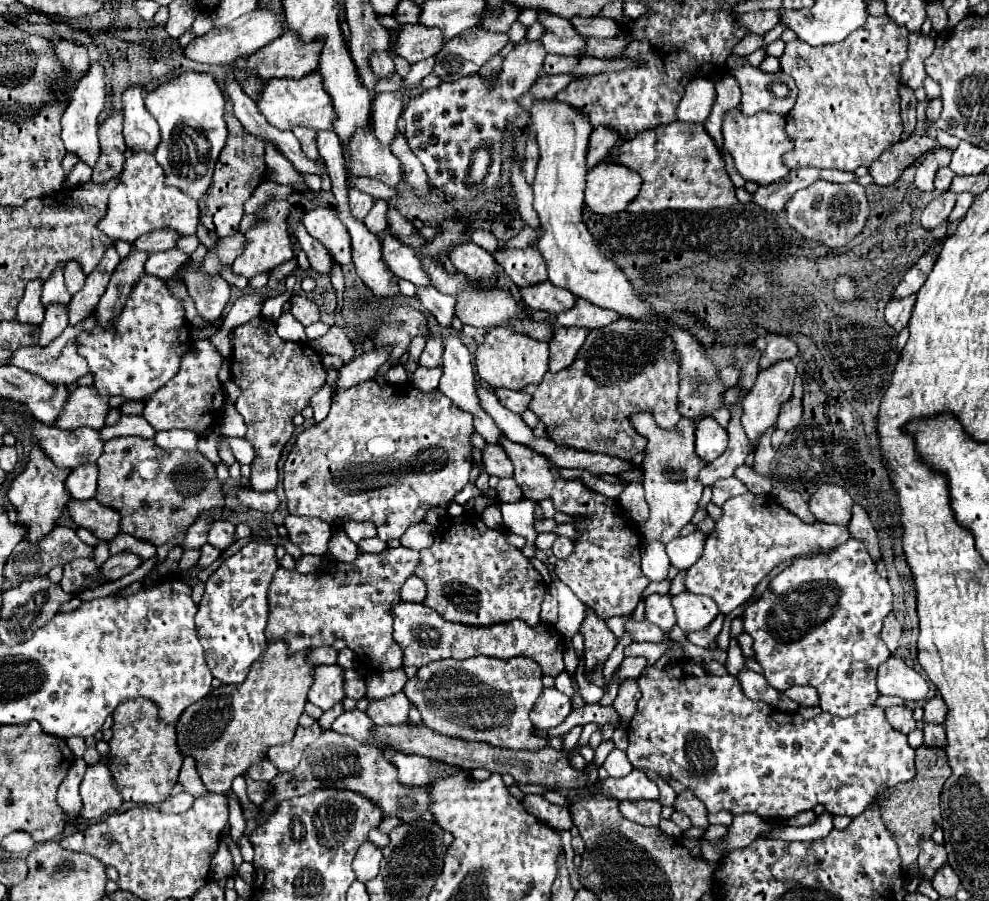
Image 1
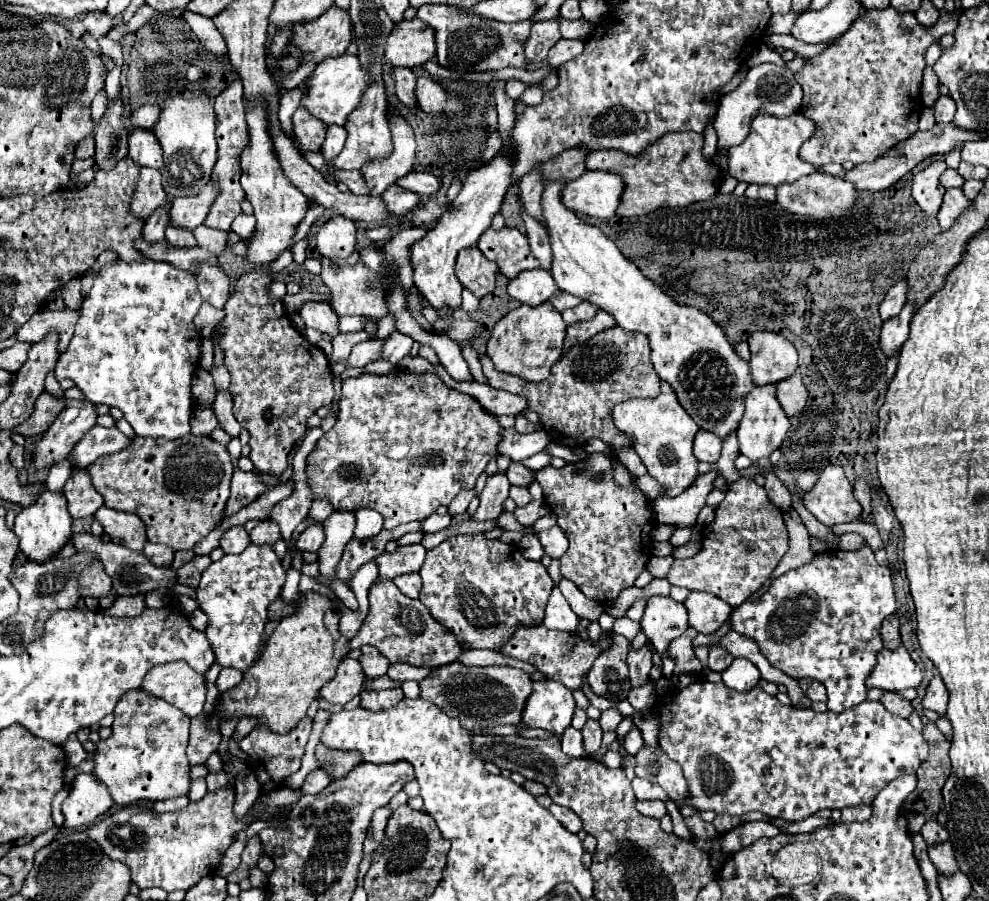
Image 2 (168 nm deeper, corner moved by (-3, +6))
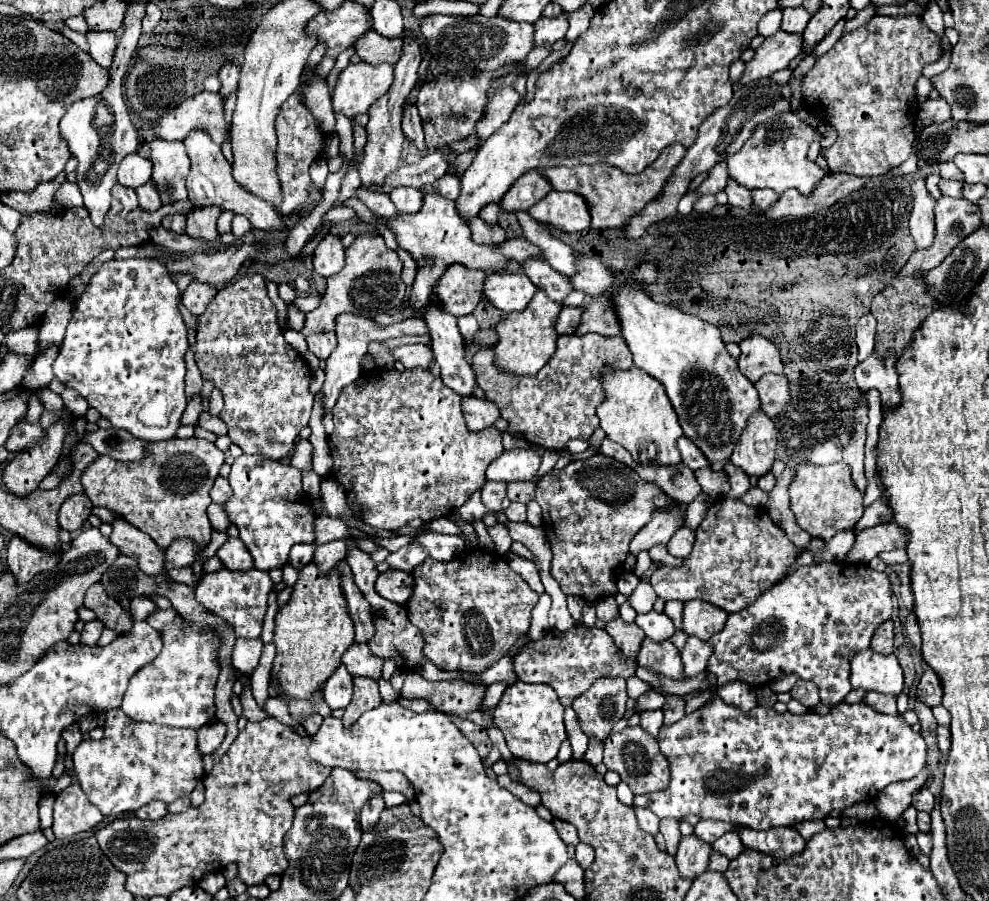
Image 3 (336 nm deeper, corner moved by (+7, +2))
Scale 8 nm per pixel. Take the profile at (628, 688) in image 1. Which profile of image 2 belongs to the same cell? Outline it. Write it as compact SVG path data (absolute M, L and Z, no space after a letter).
M644 644L640 650L630 648L628 652L628 668L630 668L630 682L632 686L642 686L648 682L648 672L652 668L652 656L654 648L650 644Z

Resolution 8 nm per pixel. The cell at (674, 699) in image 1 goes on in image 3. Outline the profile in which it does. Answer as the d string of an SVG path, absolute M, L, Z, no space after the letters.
M716 696L716 698L708 700L702 708L694 710L692 714L686 714L676 724L662 726L658 736L656 736L656 740L660 744L662 754L670 762L670 772L672 772L670 786L666 790L662 790L662 792L634 796L634 806L650 808L658 818L682 820L688 814L696 814L702 820L722 820L722 822L730 822L730 824L742 824L742 826L748 826L748 828L754 828L754 830L768 830L768 828L774 828L774 826L794 826L794 824L798 824L802 820L824 820L834 810L844 810L844 808L854 806L858 802L872 800L882 788L886 788L892 782L914 778L926 764L926 742L920 736L920 732L914 732L912 726L902 720L902 716L880 714L880 712L872 710L870 706L866 706L864 702L860 702L860 704L846 704L846 702L842 702L840 706L834 706L826 716L816 716L812 712L796 716L796 714L790 714L790 712L780 714L774 708L764 708L764 706L756 706L750 712L742 712L740 708L736 708L732 704L726 704L726 702L722 702Z

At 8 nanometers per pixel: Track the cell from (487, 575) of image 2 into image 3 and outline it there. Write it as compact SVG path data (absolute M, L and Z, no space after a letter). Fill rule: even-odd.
M470 550L450 562L426 558L412 570L414 592L406 602L408 618L426 638L426 658L442 670L484 672L530 628L538 594L512 572L508 560L484 562L484 556L482 550ZM468 556L472 562L464 562Z

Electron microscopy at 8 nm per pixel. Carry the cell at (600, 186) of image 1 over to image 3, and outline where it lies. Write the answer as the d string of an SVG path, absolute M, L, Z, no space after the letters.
M552 190L528 212L540 224L552 224L564 232L582 232L590 226L588 202L574 192Z

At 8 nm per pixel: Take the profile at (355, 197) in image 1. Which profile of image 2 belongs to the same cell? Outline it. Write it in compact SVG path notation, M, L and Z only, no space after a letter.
M388 106L386 110L390 132L392 132L392 154L388 158L374 158L372 162L362 166L362 176L372 186L372 194L382 194L388 186L392 186L398 178L408 174L414 168L416 156L416 140L414 130L408 122L398 114L396 108Z

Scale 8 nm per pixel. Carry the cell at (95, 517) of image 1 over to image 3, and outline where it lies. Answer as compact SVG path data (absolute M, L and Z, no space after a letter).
M116 518L112 522L110 542L118 546L120 554L136 558L138 566L146 574L164 572L164 550L160 550L148 534L142 534L136 526L130 526L124 518Z

